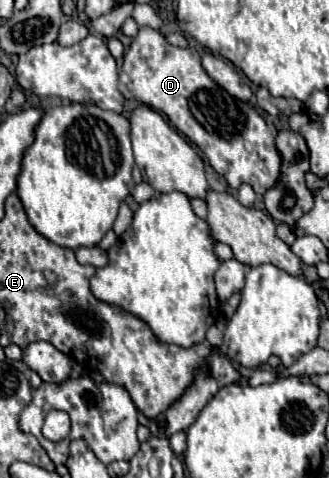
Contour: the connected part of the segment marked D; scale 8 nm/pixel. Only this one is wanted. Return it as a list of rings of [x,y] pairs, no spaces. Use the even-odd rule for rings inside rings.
[[[141,27],[125,53],[119,91],[127,99],[165,113],[181,133],[197,143],[211,167],[223,175],[233,189],[241,183],[249,183],[257,195],[263,195],[277,183],[281,157],[265,119],[251,105],[231,97],[205,73],[201,53],[195,47],[173,47],[155,29]]]

